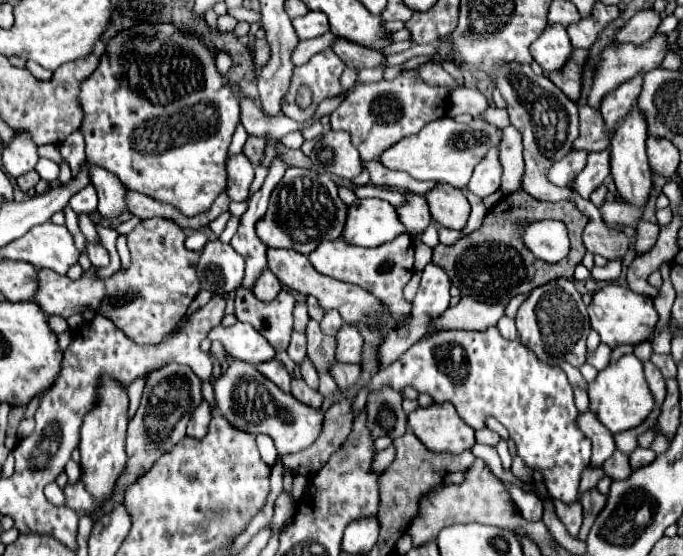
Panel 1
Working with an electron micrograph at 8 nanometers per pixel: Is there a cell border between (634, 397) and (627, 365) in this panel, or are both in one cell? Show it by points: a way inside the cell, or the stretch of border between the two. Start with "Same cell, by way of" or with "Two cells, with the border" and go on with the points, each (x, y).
Same cell, by way of (628, 386)

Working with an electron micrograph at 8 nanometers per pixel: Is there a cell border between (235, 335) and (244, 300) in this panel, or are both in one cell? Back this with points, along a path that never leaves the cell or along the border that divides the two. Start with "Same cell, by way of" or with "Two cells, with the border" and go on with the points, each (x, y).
Two cells, with the border (237, 321), (254, 326), (274, 347), (277, 353)

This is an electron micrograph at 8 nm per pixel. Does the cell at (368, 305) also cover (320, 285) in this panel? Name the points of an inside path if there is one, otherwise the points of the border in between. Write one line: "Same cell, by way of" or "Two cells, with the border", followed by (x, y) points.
Same cell, by way of (333, 289)

